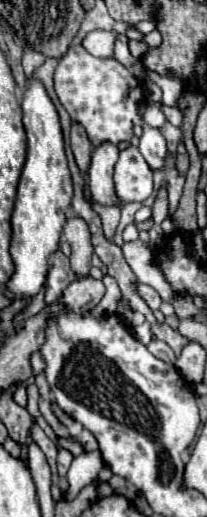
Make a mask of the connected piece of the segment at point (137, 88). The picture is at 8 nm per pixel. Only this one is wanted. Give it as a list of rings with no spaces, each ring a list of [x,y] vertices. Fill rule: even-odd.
[[[71,45],[65,57],[59,59],[59,65],[55,69],[55,93],[61,101],[61,105],[67,109],[71,119],[75,123],[81,123],[85,131],[89,131],[89,141],[93,147],[99,147],[103,141],[109,141],[113,145],[121,141],[131,141],[135,125],[143,125],[143,115],[139,113],[139,105],[145,103],[145,83],[137,79],[127,67],[123,67],[113,57],[93,57],[83,45]]]

